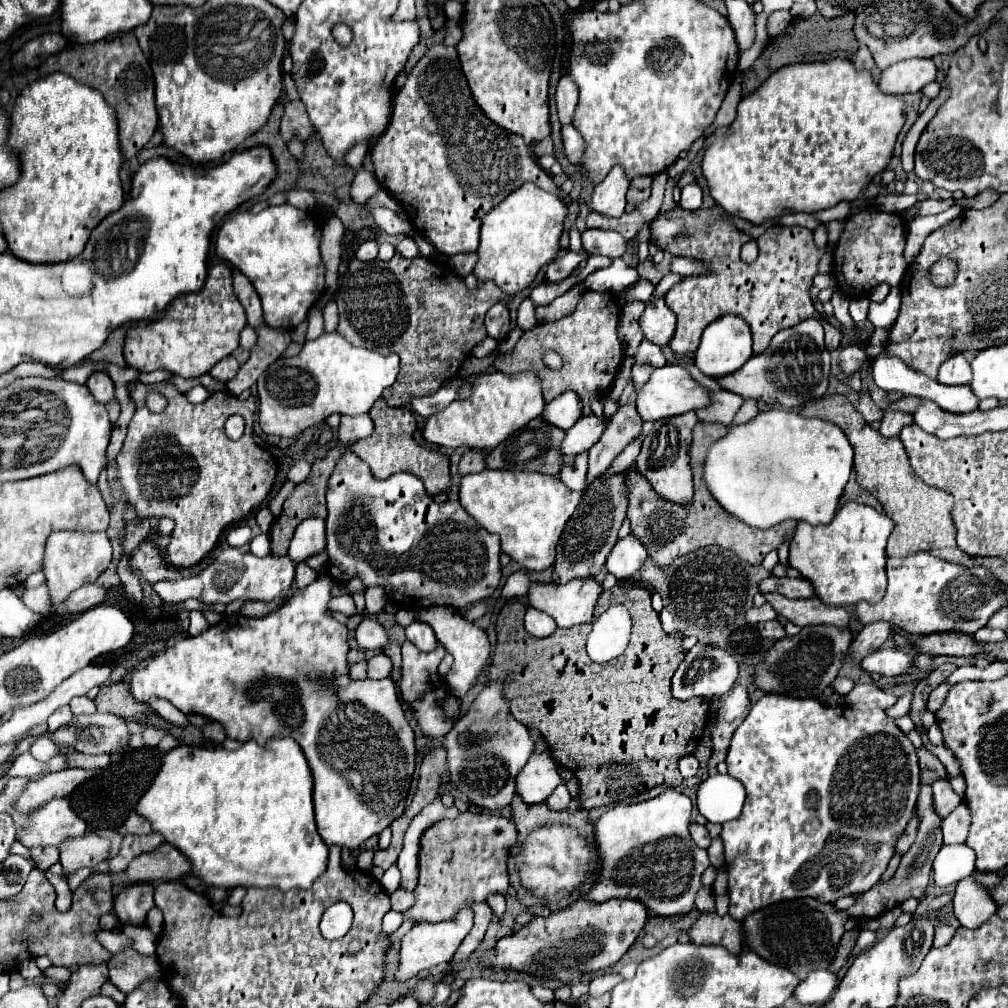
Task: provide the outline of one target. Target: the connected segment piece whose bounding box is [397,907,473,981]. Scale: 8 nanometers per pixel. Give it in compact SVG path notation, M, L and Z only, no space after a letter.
M465 907L461 909L453 919L449 921L439 921L439 923L427 923L419 921L411 927L411 931L401 939L401 953L399 953L399 969L397 969L397 981L409 981L423 971L439 965L439 963L449 963L451 957L455 955L457 947L461 941L467 937L467 933L473 927L473 909Z

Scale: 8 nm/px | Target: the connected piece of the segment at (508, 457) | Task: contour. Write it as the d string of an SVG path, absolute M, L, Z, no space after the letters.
M541 417L529 421L521 431L513 433L507 441L497 445L487 455L487 467L491 469L507 469L507 471L539 471L545 475L557 477L563 467L563 453L561 453L561 441L565 439L565 431L545 423Z

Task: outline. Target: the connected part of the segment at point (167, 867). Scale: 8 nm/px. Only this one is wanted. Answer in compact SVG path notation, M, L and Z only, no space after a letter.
M165 843L159 849L139 855L127 867L127 883L151 883L151 881L177 881L191 871L191 861L185 867L185 855L173 845Z

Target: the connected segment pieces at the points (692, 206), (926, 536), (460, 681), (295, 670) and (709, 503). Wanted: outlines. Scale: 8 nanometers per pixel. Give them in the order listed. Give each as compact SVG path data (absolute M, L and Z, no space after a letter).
M689 183L681 189L681 201L679 205L687 211L695 211L699 209L703 203L703 189L697 183Z
M831 395L831 397L811 401L801 409L801 415L831 421L839 425L847 435L855 451L857 483L863 489L867 489L883 505L883 511L895 521L893 535L889 537L889 543L887 543L887 557L909 557L919 551L925 551L957 565L965 565L965 567L981 565L977 557L963 553L955 543L957 529L951 517L953 497L947 491L929 487L917 477L917 473L909 465L903 443L897 437L885 439L879 431L875 431L871 425L865 423L861 413L857 413L855 407L843 395Z
M451 607L423 609L417 615L417 619L429 623L433 627L433 631L435 631L437 641L455 657L455 663L453 663L453 667L449 669L449 675L447 675L447 683L449 683L449 689L451 689L451 693L455 697L465 695L473 687L473 683L477 681L477 675L481 673L481 669L485 667L485 661L489 657L489 639L487 639L487 633L481 627L477 627L475 623L469 623L467 619L463 619Z
M319 577L317 581L313 581L309 587L305 587L305 589L297 589L295 591L295 595L289 599L289 601L285 601L285 605L281 607L281 609L277 609L277 611L273 611L271 615L267 615L267 617L261 617L261 619L251 619L251 617L245 617L245 615L227 615L219 625L213 625L213 627L209 627L207 631L203 631L201 635L197 635L197 637L185 637L183 641L179 641L179 643L175 643L171 649L165 649L165 651L161 651L161 653L157 653L157 655L153 655L153 657L149 657L147 661L145 661L145 667L141 667L141 669L137 669L137 671L133 671L133 679L129 681L129 685L131 685L131 693L133 693L133 697L137 699L137 701L141 701L141 703L149 703L149 697L163 697L163 699L167 699L167 701L171 701L179 711L183 711L183 713L197 713L197 715L203 715L203 717L207 717L207 719L211 719L211 721L219 721L219 723L223 723L223 727L225 727L225 731L227 731L227 737L231 737L231 739L237 739L237 741L247 741L247 739L257 739L259 743L265 743L267 739L271 739L271 737L285 737L285 735L289 735L289 737L293 737L299 745L301 745L301 749L303 749L303 753L305 753L305 757L307 757L307 761L309 761L309 765L311 765L311 771L313 771L313 777L315 777L315 789L313 789L313 803L315 803L315 819L317 819L317 829L319 829L319 835L323 837L323 841L331 847L331 845L339 845L339 847L347 847L347 849L357 849L365 839L369 839L369 837L373 837L373 835L379 835L387 825L391 825L397 817L401 817L401 813L405 811L405 799L407 799L407 793L409 793L409 783L411 783L411 775L413 775L413 767L415 767L415 743L413 743L413 729L409 727L409 723L407 723L407 719L405 719L405 715L403 715L403 709L401 709L401 705L399 705L399 701L397 701L397 691L395 691L395 685L393 685L393 681L391 679L381 679L381 681L371 681L371 679L365 679L365 681L353 681L353 679L349 679L349 665L347 665L347 651L349 651L349 645L347 645L347 627L343 625L343 623L339 623L337 619L333 619L333 615L331 613L327 613L329 609L327 609L327 603L329 603L329 599L331 599L331 579L329 577Z
M699 421L693 429L693 443L691 443L691 469L695 477L695 505L691 509L679 509L679 505L667 505L667 501L659 501L655 497L655 491L639 473L629 473L627 487L629 487L629 511L627 517L631 519L631 533L635 533L647 553L653 557L657 565L669 565L675 557L681 557L685 553L691 553L699 547L707 545L719 545L723 549L731 549L739 557L743 557L751 565L761 565L765 555L773 549L779 549L785 535L795 529L795 521L783 521L779 525L773 525L769 529L755 529L747 523L739 521L731 513L723 511L715 497L709 493L705 481L703 481L703 465L707 457L707 449L727 435L727 427L721 423L703 423Z

